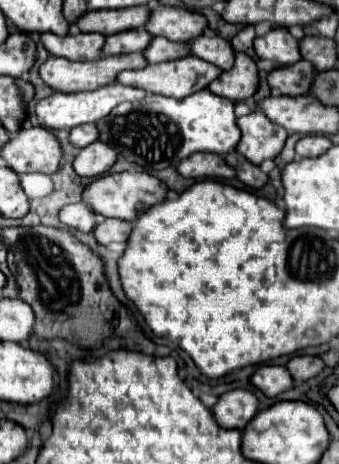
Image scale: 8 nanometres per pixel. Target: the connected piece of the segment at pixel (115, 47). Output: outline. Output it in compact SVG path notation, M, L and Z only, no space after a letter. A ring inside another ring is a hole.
M145 28L141 30L129 30L129 32L119 32L113 36L107 36L103 54L111 56L111 54L131 54L131 52L143 52L149 42L153 40L151 34L147 34Z

